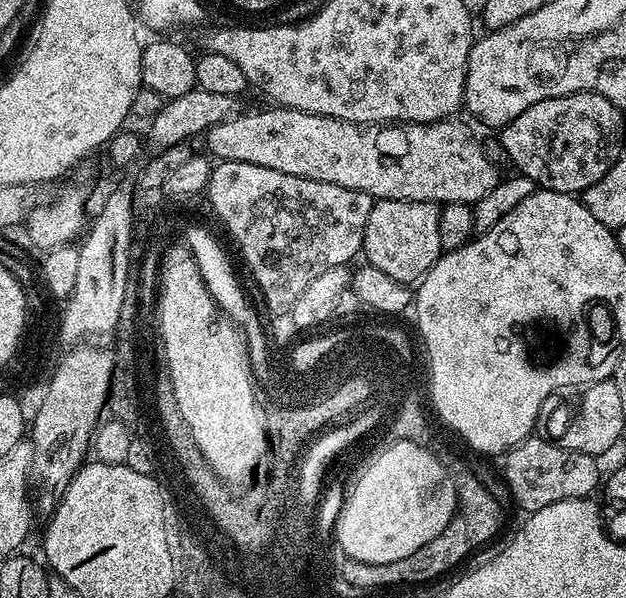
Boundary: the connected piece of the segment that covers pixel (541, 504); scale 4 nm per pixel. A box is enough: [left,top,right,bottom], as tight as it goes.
[502,434,600,514]

